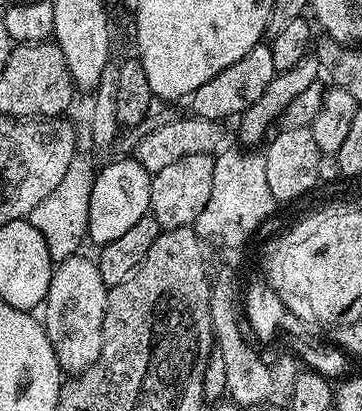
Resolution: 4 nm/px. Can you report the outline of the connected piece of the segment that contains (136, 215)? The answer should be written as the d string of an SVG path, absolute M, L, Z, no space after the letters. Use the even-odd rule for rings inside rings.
M136 158L119 159L123 160L111 161L105 169L100 169L93 179L87 237L90 245L93 243L94 246L100 246L115 242L115 238L120 238L128 228L135 226L135 222L139 222L139 218L149 212L150 173Z

